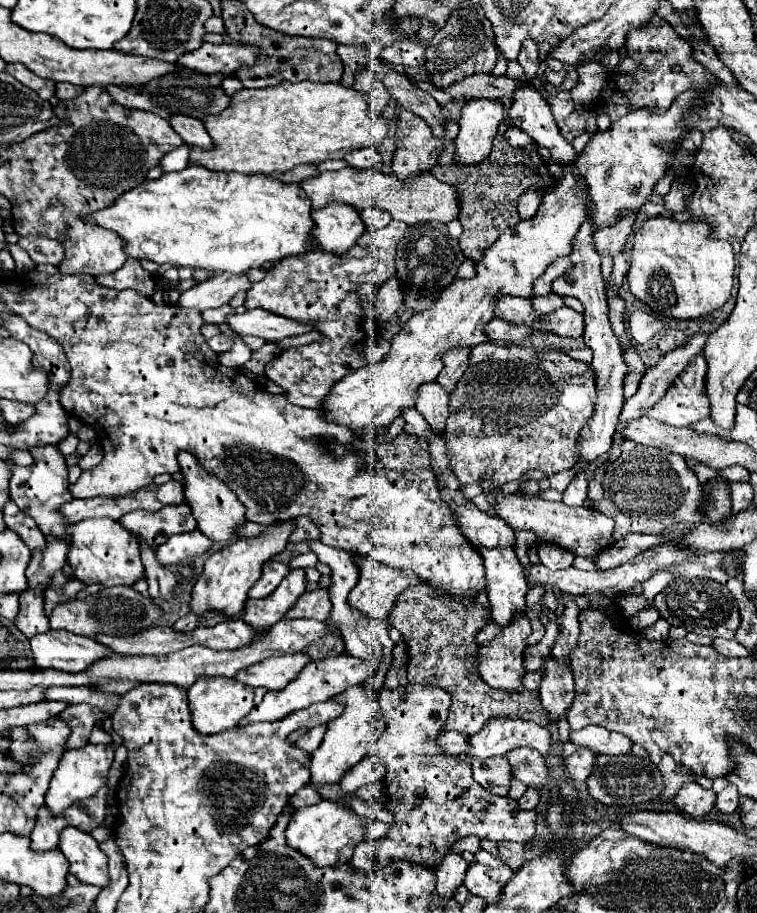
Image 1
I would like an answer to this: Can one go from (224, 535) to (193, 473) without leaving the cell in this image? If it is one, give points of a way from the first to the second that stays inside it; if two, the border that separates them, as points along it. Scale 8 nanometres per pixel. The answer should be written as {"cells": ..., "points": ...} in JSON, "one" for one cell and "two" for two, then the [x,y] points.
{"cells":"one","points":[[211,522]]}

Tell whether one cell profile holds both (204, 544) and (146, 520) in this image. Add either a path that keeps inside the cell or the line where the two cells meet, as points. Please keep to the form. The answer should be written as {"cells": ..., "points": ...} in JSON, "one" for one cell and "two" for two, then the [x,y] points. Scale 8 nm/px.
{"cells":"two","points":[[156,547],[159,547],[159,545],[164,545],[171,537],[183,533],[190,533],[191,531],[194,531],[197,528]]}

